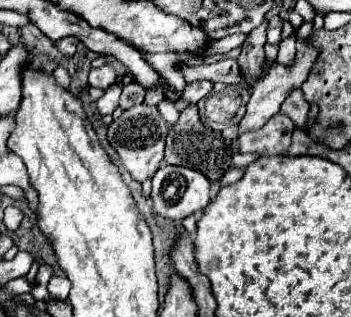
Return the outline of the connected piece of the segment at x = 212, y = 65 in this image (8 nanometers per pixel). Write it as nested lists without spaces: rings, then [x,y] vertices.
[[[221,58],[217,62],[207,60],[201,64],[189,64],[181,68],[187,82],[195,80],[211,80],[211,82],[223,82],[223,84],[243,84],[245,78],[239,74],[239,64],[233,58]]]

